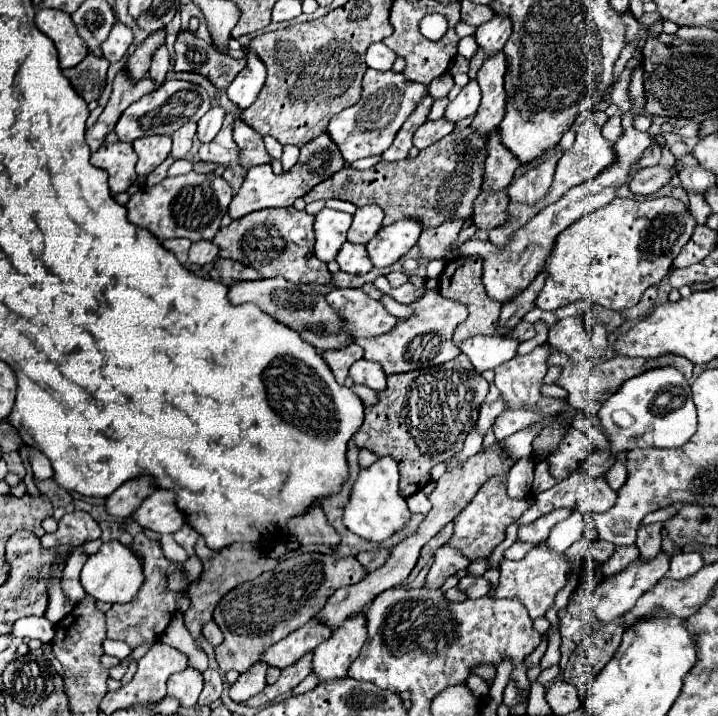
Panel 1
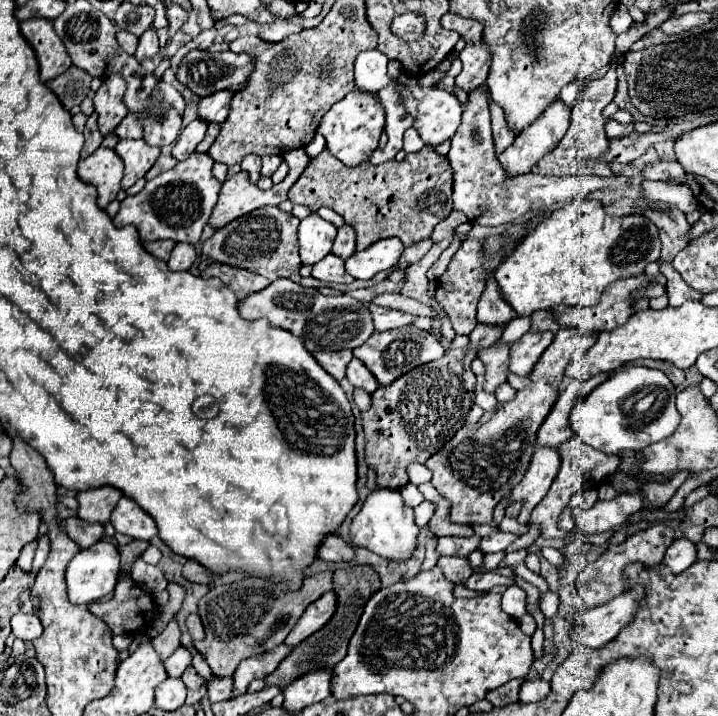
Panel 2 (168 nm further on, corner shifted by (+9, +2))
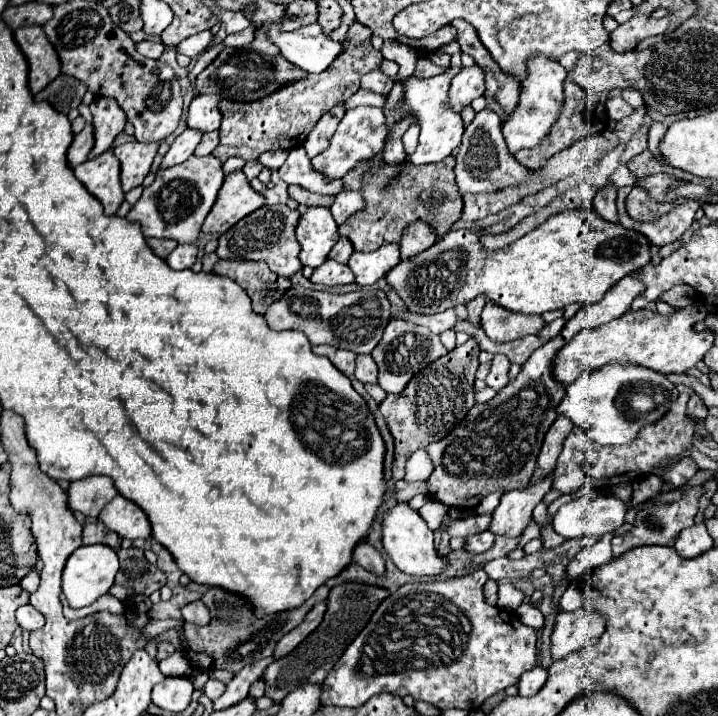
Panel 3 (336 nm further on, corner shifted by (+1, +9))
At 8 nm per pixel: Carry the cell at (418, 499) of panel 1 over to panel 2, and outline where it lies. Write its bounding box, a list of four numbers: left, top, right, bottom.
[415,501,435,527]

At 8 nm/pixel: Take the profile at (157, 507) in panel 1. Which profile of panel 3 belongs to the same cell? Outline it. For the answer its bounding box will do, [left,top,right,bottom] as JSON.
[99,496,151,538]

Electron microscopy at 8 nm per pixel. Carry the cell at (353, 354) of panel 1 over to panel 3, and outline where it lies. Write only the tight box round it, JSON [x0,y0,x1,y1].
[313,346,355,378]

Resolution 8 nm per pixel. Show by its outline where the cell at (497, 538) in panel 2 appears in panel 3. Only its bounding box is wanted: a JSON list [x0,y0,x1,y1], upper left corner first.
[465,530,495,554]

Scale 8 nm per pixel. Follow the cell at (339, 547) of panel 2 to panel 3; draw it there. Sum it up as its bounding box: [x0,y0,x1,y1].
[353,542,385,574]

